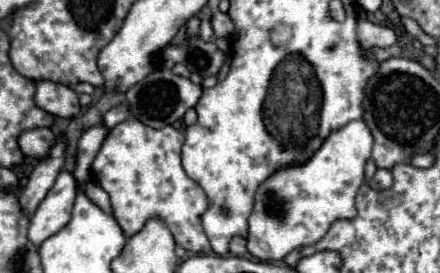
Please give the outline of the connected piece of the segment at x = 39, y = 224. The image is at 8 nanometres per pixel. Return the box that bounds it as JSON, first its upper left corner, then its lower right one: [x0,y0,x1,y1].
[28,171,76,245]

